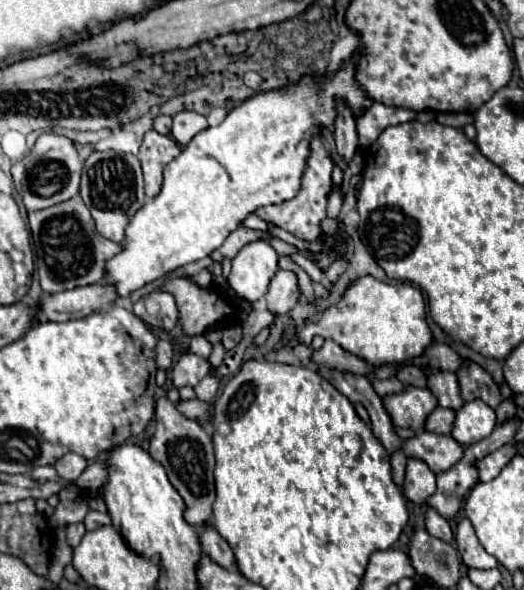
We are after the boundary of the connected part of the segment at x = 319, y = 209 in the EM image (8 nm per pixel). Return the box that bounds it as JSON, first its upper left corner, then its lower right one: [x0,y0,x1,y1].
[254,133,332,241]

